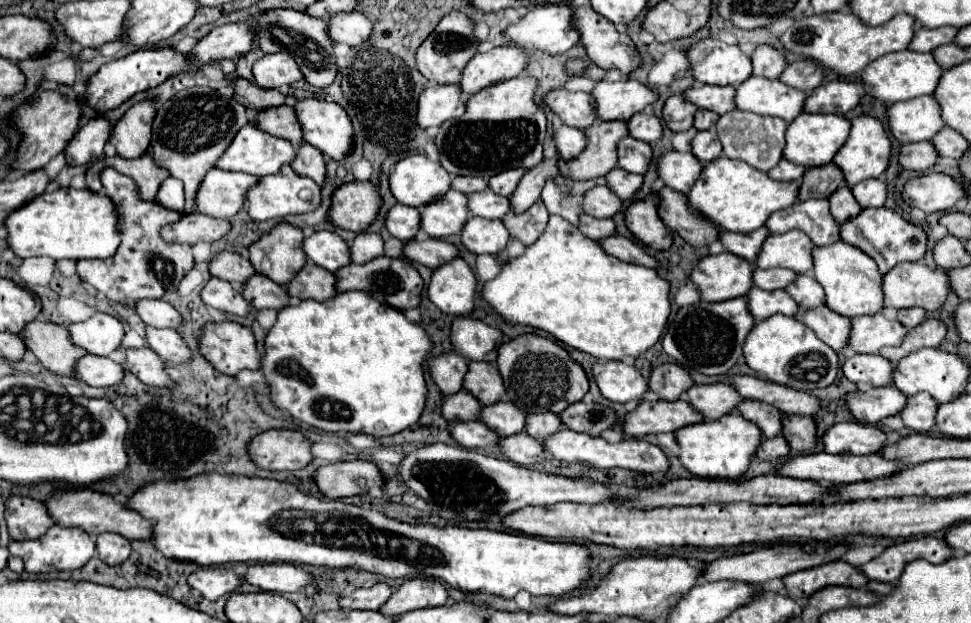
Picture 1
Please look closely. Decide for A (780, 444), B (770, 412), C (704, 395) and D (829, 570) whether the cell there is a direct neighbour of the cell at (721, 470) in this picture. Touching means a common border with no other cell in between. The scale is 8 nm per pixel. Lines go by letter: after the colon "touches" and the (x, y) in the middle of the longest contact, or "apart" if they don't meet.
A: touches (758, 446)
B: touches (750, 421)
C: touches (718, 417)
D: apart

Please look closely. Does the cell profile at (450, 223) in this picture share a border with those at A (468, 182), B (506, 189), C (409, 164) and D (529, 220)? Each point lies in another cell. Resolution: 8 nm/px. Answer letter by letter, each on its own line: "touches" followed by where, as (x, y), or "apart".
A: touches (459, 191)
B: apart
C: touches (434, 199)
D: apart

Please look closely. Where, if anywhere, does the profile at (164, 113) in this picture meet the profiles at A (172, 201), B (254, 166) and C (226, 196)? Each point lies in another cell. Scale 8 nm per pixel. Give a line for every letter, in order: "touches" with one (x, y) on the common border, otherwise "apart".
A: touches (183, 189)
B: touches (231, 141)
C: touches (197, 188)

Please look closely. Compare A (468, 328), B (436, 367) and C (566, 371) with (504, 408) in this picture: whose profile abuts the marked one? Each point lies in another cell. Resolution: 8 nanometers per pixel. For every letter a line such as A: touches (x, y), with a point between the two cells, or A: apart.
A: apart
B: apart
C: touches (515, 405)

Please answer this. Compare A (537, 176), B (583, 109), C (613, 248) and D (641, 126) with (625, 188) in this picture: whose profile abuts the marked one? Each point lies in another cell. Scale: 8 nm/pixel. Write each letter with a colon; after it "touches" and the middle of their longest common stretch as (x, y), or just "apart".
A: apart
B: apart
C: apart
D: apart

